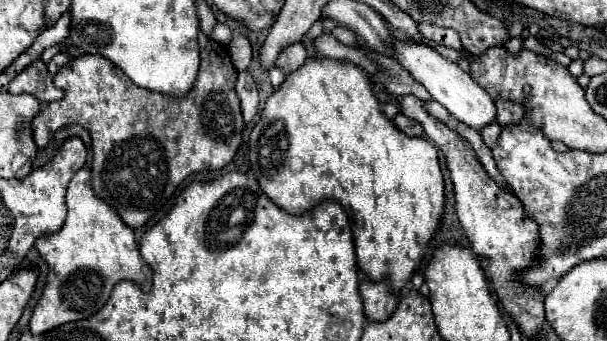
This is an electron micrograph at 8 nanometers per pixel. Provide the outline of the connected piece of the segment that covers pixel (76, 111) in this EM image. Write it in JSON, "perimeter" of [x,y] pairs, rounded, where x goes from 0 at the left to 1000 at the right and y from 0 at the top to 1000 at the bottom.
{"perimeter":[[[328,100],[331,123],[331,199],[318,264],[301,282],[265,282],[259,270],[245,270],[239,258],[222,252],[186,182],[160,158],[140,158],[114,182],[100,199],[87,240],[94,258],[107,270],[104,293],[77,305],[61,346],[54,352],[54,411],[64,434],[74,434],[84,399],[114,364],[130,364],[147,381],[150,393],[150,545],[157,575],[170,581],[196,639],[213,669],[232,669],[288,563],[288,551],[318,504],[331,499],[361,499],[374,487],[394,428],[397,428],[397,387],[400,387],[400,340],[394,317],[394,287],[387,276],[387,235],[390,205],[381,188],[374,147]]]}

